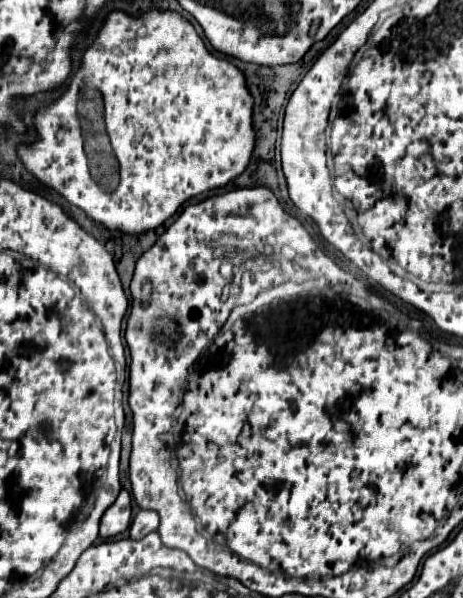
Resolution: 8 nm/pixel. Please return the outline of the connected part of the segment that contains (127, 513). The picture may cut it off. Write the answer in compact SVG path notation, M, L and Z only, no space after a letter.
M121 491L117 501L105 511L99 527L99 535L103 539L121 535L131 523L131 497L127 491Z

